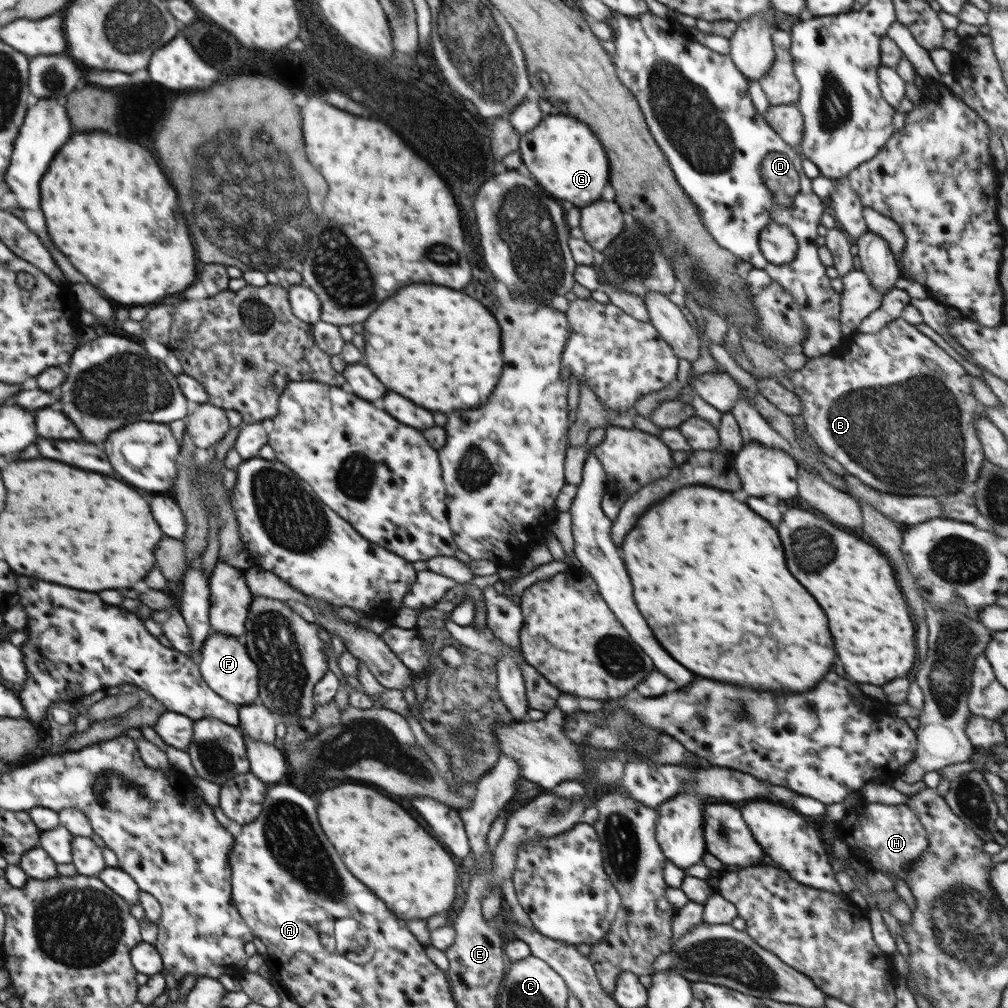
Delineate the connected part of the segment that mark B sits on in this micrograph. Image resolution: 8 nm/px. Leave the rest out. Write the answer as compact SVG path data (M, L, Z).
M900 317L884 326L880 332L864 334L857 332L851 339L846 340L828 354L809 358L806 365L797 372L790 374L796 396L800 399L801 414L805 422L805 430L819 449L829 457L839 462L846 471L861 480L866 486L876 488L880 492L890 492L898 496L942 496L960 490L964 484L972 484L980 475L984 464L985 453L982 443L977 437L974 421L980 417L987 417L985 407L974 397L970 375L954 358L946 354L936 342L926 334L916 330L916 326L908 324Z

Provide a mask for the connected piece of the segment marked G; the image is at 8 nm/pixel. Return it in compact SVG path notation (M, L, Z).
M548 116L521 138L522 160L546 192L576 206L588 206L600 200L608 184L608 158L600 140L584 122L572 116Z

